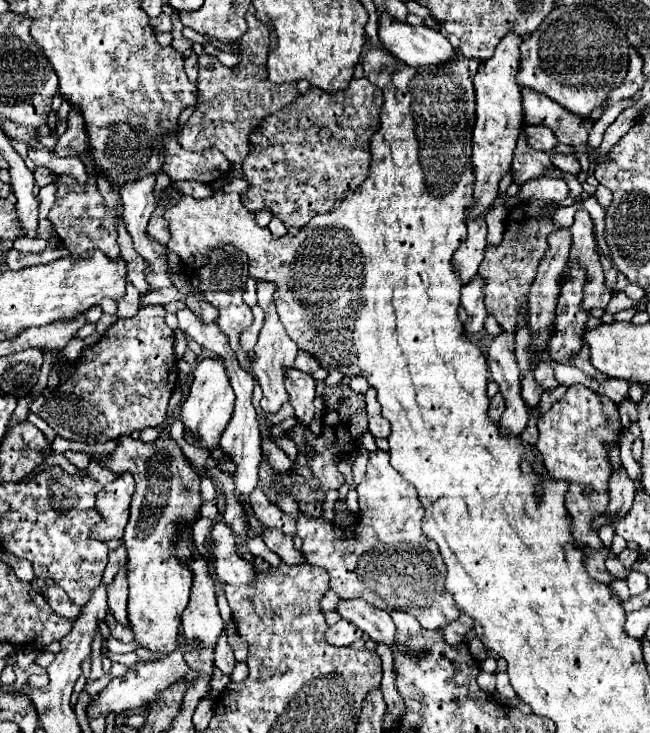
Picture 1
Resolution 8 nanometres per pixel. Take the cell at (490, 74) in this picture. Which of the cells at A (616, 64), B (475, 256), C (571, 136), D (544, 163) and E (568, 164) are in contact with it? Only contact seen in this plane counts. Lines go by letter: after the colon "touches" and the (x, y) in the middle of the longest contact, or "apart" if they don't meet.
A: touches (519, 63)
B: touches (476, 215)
C: touches (522, 104)
D: touches (515, 147)
E: apart

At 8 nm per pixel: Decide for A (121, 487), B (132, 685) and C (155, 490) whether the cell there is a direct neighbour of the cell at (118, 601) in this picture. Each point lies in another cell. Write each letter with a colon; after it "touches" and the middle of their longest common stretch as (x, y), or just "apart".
A: apart
B: apart
C: touches (127, 599)

